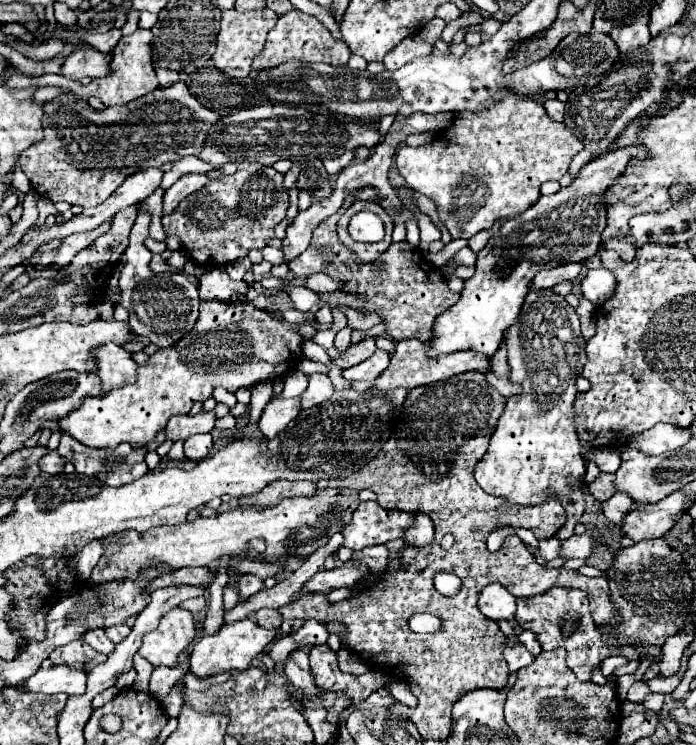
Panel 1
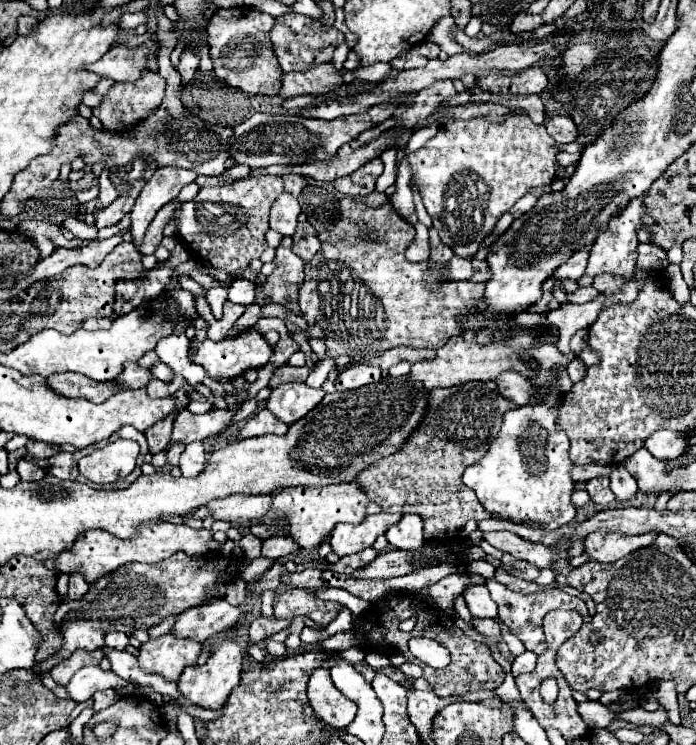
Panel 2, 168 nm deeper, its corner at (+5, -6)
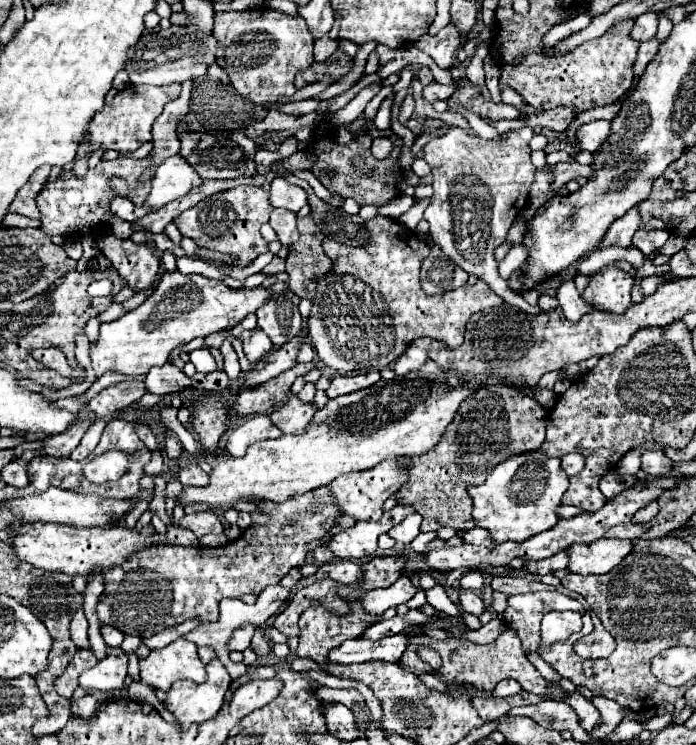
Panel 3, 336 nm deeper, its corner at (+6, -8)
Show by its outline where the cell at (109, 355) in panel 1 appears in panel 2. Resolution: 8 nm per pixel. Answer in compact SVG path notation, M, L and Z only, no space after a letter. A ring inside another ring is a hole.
M125 363L123 373L117 377L123 389L141 389L147 387L151 381L151 371L137 365L137 363Z

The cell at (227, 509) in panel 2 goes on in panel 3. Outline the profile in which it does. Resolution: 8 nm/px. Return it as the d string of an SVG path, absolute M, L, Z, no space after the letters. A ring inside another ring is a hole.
M200 511L200 513L192 513L192 515L184 515L180 519L180 527L186 527L190 531L194 531L196 537L202 537L206 533L222 533L222 523L220 523L220 513L212 511Z

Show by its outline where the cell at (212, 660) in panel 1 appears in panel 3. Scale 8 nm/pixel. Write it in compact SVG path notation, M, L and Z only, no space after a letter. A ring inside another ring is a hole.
M220 659L210 661L206 665L206 673L208 677L204 683L182 679L168 691L164 707L176 715L180 729L188 729L192 723L202 723L216 717L224 705L224 695L232 683L230 673Z

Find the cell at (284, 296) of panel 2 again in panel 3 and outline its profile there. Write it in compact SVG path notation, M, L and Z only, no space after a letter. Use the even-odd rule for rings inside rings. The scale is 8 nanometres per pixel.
M272 291L270 299L256 311L258 327L272 339L274 345L284 345L302 327L298 313L300 297L292 291Z

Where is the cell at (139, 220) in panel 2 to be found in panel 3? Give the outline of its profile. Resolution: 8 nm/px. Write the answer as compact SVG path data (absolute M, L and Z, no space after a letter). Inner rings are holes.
M174 155L166 159L152 177L152 189L144 201L144 207L158 209L164 203L180 199L200 183L202 179L198 177L198 173L190 169L190 165L186 165L186 161L182 161L178 155Z

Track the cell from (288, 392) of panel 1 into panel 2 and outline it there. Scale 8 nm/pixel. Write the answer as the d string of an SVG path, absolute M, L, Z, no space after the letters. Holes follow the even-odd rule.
M323 359L323 361L319 361L317 365L315 365L315 369L309 373L309 377L307 377L307 385L309 387L321 387L323 383L325 383L325 379L327 379L327 373L331 371L331 367L333 367L333 359Z

